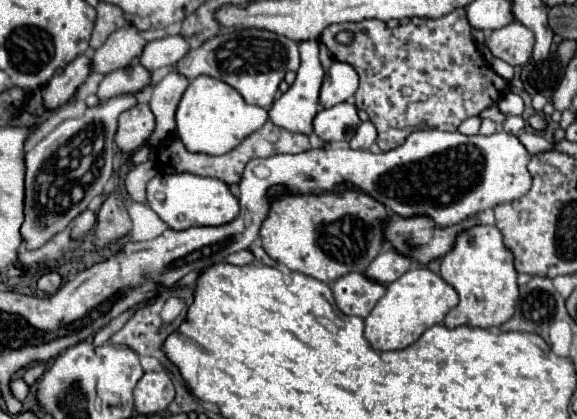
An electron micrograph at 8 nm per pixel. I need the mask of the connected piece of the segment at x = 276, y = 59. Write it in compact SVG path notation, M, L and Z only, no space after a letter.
M239 28L221 32L219 36L207 40L201 48L191 50L179 64L179 72L189 80L205 74L217 80L227 82L233 86L247 104L269 108L273 104L275 92L279 82L283 80L285 72L299 68L299 50L293 40L285 36L277 36L269 30L255 30L255 28Z

